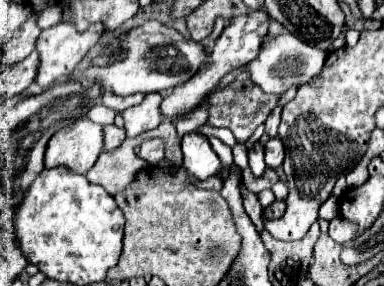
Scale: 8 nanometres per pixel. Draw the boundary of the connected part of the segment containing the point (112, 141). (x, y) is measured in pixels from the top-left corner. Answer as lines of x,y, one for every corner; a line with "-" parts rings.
109,124
109,126
103,128
103,136
105,136
105,140
103,140
105,148
103,150
105,152
111,152
111,150
119,148
121,142
125,140
125,130
123,128
117,128
115,124

